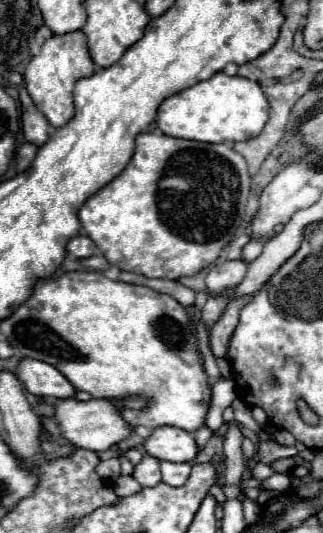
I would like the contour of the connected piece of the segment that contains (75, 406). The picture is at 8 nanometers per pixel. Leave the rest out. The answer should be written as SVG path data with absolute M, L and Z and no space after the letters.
M131 397L125 401L111 401L111 399L91 399L91 401L77 401L77 399L55 399L51 401L55 413L53 417L43 417L43 429L51 439L65 439L71 445L79 449L89 449L89 451L107 451L111 445L127 439L133 431L131 425L123 421L119 415L119 405L125 403L131 409L143 409L147 405L145 399L141 397Z

